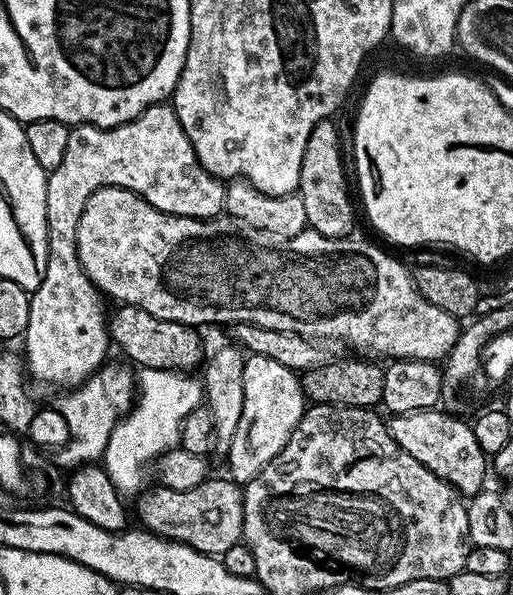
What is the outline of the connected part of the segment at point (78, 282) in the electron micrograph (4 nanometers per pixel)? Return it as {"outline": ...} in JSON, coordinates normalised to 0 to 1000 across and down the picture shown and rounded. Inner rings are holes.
{"outline":[[[333,173],[294,176],[259,202],[236,207],[218,217],[193,217],[185,210],[148,210],[138,217],[135,242],[127,247],[127,267],[92,294],[88,321],[88,355],[92,356],[92,440],[88,469],[80,482],[60,492],[57,509],[57,543],[41,568],[53,585],[49,620],[58,639],[86,640],[109,647],[109,655],[133,657],[162,647],[193,620],[199,620],[212,587],[212,526],[201,521],[203,494],[166,462],[154,440],[146,397],[150,375],[173,328],[207,311],[226,311],[238,318],[275,328],[298,348],[339,365],[425,365],[437,356],[435,326],[439,311],[429,299],[417,297],[384,267],[368,227],[353,213]]]}

